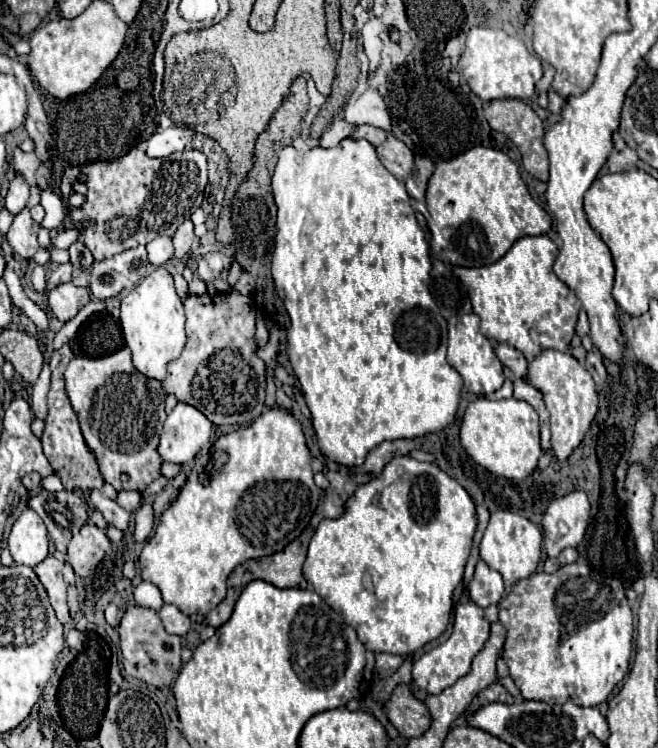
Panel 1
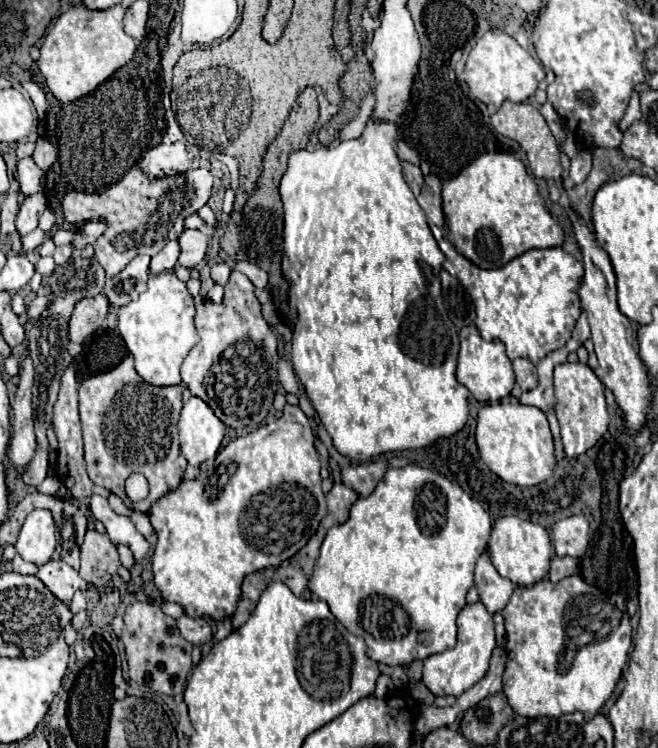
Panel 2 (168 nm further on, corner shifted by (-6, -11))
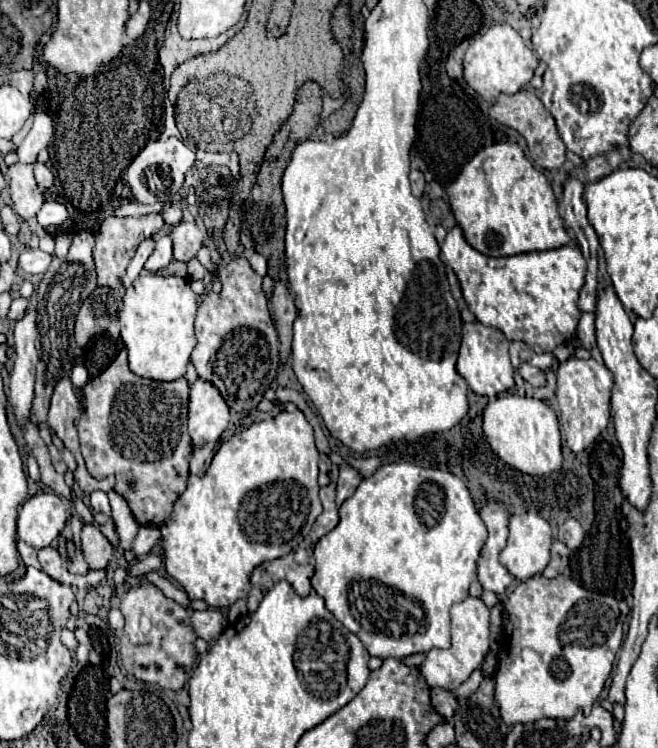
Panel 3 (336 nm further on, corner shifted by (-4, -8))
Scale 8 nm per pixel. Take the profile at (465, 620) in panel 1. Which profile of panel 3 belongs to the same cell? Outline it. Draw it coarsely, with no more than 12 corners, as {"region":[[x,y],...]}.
{"region":[[477,597],[451,609],[453,645],[429,651],[429,687],[457,689],[489,651],[489,609]]}

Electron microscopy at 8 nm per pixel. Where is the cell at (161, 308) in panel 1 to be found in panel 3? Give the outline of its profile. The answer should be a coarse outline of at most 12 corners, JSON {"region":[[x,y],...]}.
{"region":[[143,273],[123,297],[129,369],[185,375],[197,345],[189,279]]}

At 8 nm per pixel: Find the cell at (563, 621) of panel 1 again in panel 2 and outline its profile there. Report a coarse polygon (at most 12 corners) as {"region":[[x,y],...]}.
{"region":[[579,574],[503,608],[519,716],[611,698],[631,648],[619,594]]}

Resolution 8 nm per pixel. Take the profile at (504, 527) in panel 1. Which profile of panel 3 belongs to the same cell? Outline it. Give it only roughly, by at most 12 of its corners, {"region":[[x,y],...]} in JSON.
{"region":[[537,512],[510,514],[499,561],[525,581],[547,567],[551,525]]}

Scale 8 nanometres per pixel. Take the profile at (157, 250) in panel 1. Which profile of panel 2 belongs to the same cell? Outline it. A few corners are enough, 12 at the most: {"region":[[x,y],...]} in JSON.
{"region":[[171,240],[151,258],[151,272],[173,270],[179,242]]}

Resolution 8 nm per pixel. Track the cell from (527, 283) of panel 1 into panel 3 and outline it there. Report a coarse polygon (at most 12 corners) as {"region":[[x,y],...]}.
{"region":[[453,227],[441,261],[479,323],[549,353],[573,339],[577,247],[485,257]]}

